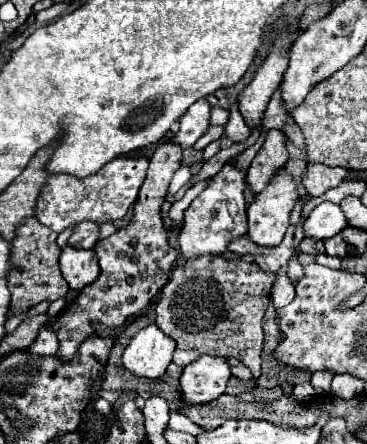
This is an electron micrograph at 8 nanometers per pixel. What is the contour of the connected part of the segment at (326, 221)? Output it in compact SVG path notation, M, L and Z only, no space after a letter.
M320 203L312 209L308 219L304 221L304 235L314 239L328 239L348 227L348 219L344 217L340 205L336 203Z

